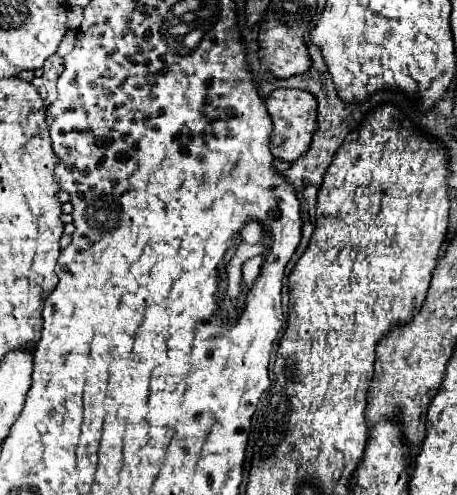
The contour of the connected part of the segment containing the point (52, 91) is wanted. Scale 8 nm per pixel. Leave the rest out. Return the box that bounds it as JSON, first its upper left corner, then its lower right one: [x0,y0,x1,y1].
[42,55,62,103]

